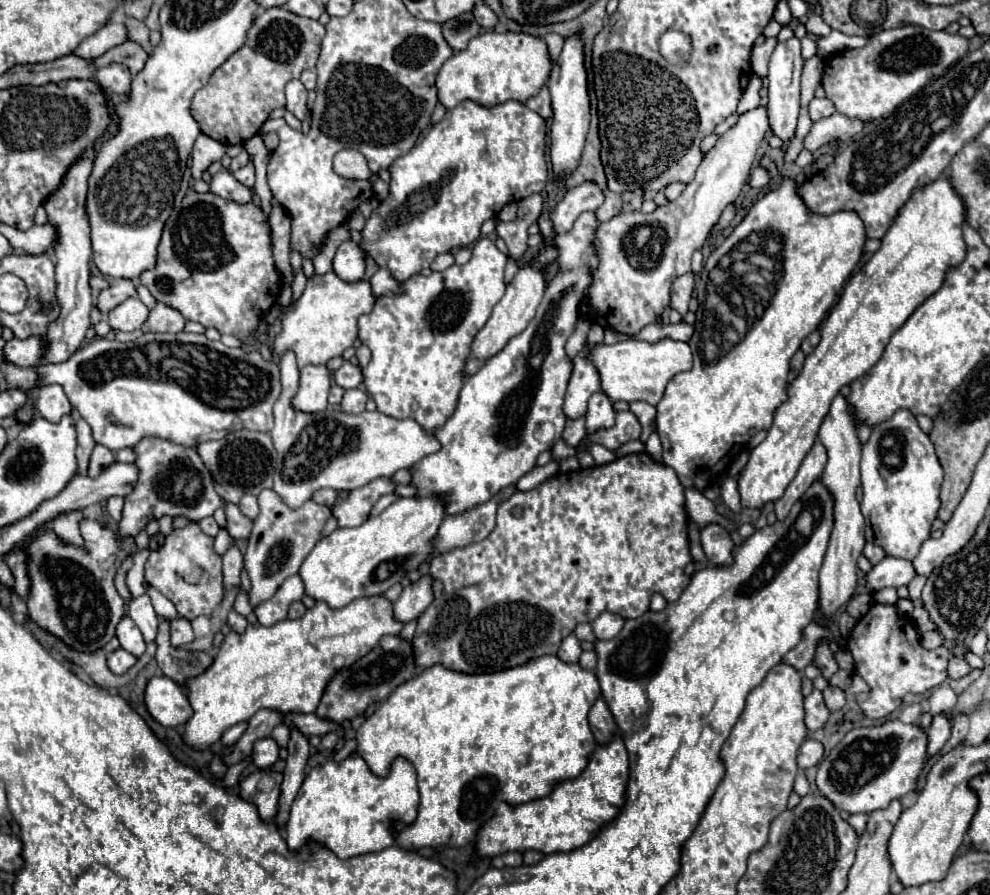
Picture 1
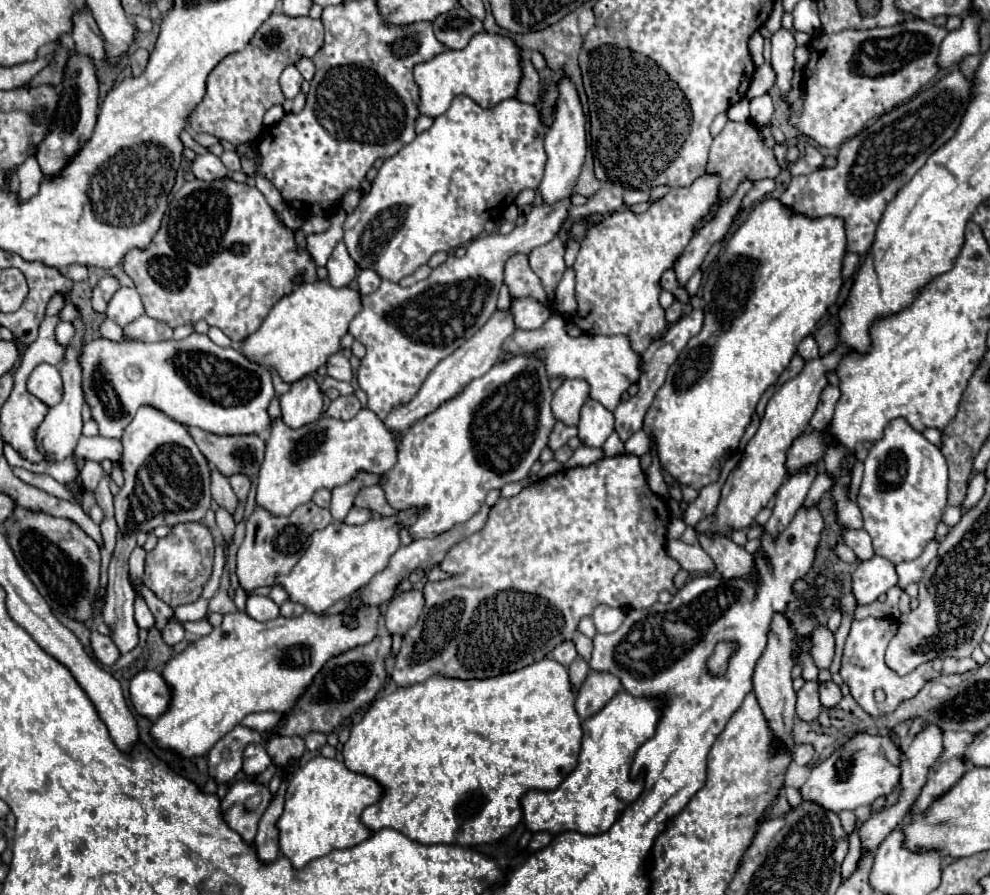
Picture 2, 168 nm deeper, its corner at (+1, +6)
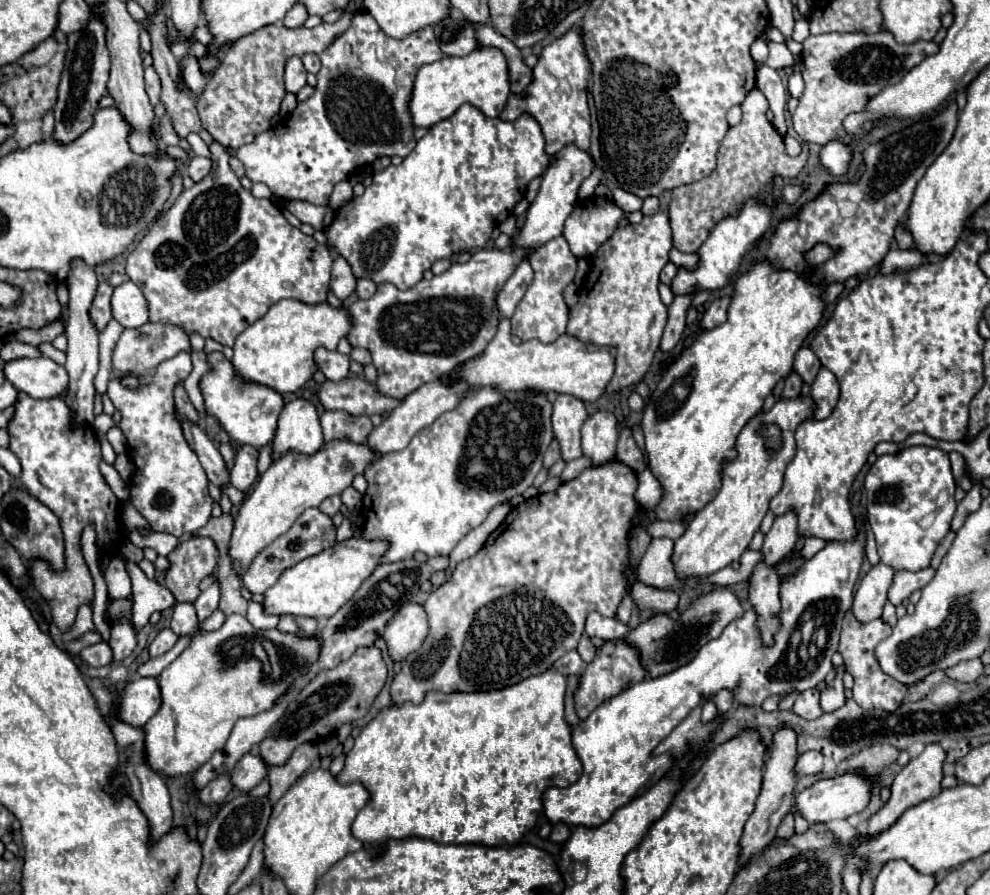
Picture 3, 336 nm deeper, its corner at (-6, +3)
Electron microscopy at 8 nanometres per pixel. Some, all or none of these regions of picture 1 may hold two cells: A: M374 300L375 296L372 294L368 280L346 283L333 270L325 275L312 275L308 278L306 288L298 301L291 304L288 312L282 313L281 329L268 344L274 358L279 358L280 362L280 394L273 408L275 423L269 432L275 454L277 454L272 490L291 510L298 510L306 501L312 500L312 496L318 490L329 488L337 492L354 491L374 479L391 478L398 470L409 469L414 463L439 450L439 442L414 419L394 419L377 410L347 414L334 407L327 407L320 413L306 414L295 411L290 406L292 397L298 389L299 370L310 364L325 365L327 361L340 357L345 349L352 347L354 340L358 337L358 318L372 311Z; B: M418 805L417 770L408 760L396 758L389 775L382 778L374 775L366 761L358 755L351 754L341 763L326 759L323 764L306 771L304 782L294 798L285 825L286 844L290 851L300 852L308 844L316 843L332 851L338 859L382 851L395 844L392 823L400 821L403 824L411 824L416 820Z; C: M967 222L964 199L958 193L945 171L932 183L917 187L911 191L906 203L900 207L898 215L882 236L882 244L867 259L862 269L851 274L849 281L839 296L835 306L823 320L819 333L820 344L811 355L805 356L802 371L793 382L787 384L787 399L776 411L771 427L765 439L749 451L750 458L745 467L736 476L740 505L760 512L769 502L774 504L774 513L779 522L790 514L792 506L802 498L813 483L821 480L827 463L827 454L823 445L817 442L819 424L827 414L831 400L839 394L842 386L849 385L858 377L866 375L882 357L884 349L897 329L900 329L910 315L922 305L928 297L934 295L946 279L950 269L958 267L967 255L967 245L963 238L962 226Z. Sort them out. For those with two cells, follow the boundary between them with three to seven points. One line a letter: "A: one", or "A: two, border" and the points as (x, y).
A: two, border (279, 358), (290, 350), (294, 354), (296, 365), (299, 369)
B: one
C: two, border (816, 442), (803, 457), (781, 497), (773, 502)

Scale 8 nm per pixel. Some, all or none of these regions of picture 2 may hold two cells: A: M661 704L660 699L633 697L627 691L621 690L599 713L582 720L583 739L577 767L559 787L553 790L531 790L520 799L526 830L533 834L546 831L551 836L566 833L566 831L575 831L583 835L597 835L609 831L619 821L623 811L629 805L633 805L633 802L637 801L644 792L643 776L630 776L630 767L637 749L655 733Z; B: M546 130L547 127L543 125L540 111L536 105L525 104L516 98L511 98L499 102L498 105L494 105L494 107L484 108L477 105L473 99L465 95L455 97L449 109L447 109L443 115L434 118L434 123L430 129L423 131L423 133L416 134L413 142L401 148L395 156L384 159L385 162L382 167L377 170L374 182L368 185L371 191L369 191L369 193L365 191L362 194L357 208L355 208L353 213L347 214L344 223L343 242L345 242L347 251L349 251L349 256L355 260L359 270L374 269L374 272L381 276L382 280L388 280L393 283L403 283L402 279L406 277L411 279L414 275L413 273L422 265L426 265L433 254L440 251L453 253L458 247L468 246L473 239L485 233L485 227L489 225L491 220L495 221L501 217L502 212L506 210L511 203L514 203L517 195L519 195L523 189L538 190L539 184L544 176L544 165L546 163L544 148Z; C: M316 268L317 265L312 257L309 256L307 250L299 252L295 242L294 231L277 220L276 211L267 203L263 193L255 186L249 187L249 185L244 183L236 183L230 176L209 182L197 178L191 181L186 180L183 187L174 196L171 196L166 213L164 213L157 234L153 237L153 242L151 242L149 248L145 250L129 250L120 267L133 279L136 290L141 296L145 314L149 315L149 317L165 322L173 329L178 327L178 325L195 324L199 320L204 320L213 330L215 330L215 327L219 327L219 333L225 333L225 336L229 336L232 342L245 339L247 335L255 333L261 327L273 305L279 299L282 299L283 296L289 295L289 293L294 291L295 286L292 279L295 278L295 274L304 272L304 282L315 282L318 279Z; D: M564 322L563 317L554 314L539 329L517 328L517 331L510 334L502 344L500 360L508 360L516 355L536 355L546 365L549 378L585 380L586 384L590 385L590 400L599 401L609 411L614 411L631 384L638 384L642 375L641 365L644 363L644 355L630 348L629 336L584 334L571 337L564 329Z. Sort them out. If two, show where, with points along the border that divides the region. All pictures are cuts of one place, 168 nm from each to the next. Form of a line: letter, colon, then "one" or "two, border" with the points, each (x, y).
A: one
B: one
C: one
D: one

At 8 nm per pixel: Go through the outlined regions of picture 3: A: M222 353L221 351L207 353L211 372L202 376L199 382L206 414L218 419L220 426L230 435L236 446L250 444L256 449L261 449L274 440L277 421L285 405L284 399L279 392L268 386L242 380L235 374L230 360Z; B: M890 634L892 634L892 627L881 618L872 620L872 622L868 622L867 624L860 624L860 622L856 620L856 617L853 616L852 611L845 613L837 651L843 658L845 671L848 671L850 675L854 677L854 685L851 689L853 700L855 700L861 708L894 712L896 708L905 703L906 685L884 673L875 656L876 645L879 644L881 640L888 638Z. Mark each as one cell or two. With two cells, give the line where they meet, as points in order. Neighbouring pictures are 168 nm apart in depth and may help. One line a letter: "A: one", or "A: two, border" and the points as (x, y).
A: one
B: one

